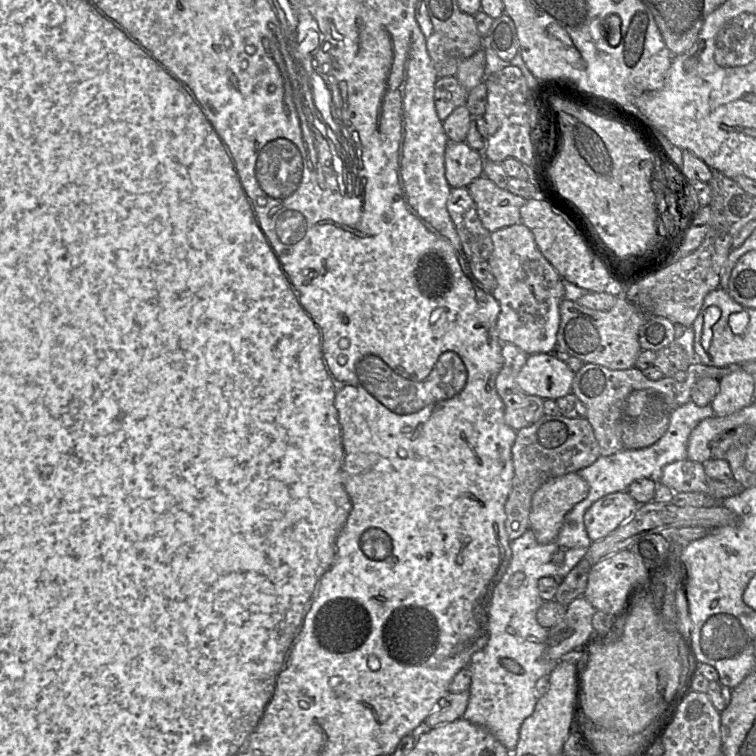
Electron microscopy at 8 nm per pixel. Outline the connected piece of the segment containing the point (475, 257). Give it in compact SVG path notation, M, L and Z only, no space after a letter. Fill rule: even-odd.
M466 187L452 188L447 210L469 261L487 261L493 251L491 232L481 223Z

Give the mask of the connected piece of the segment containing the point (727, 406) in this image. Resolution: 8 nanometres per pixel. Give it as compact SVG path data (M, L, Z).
M736 369L719 380L719 390L711 402L716 417L725 417L749 406L755 381L743 369Z

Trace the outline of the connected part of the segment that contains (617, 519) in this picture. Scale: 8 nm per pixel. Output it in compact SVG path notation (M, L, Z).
M627 491L601 497L584 514L584 525L589 538L594 542L606 537L628 521L638 506Z

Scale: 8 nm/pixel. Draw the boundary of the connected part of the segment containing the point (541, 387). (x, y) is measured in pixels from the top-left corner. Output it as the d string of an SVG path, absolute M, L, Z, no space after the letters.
M536 353L528 356L516 382L529 395L557 400L571 392L574 377L566 362L549 353Z

